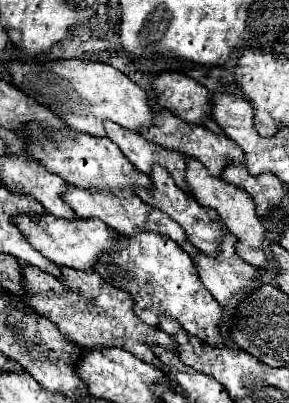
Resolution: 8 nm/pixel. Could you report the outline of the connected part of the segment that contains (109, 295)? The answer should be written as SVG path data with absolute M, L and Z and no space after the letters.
M25 266L23 274L25 274L29 298L21 298L21 300L27 302L27 306L33 308L37 314L53 320L65 336L69 336L83 348L93 348L93 350L123 348L133 356L141 358L143 362L149 362L159 370L165 368L165 372L169 372L169 366L161 364L161 360L155 356L155 352L151 352L151 348L163 346L177 352L177 342L173 336L165 334L159 328L147 326L145 322L141 322L141 318L137 318L137 314L133 312L135 302L133 296L129 296L129 292L123 292L121 288L113 288L111 284L101 280L99 274L95 276L95 272L79 272L73 268L61 268L61 272L63 272L63 280L47 272L41 272L35 266Z

